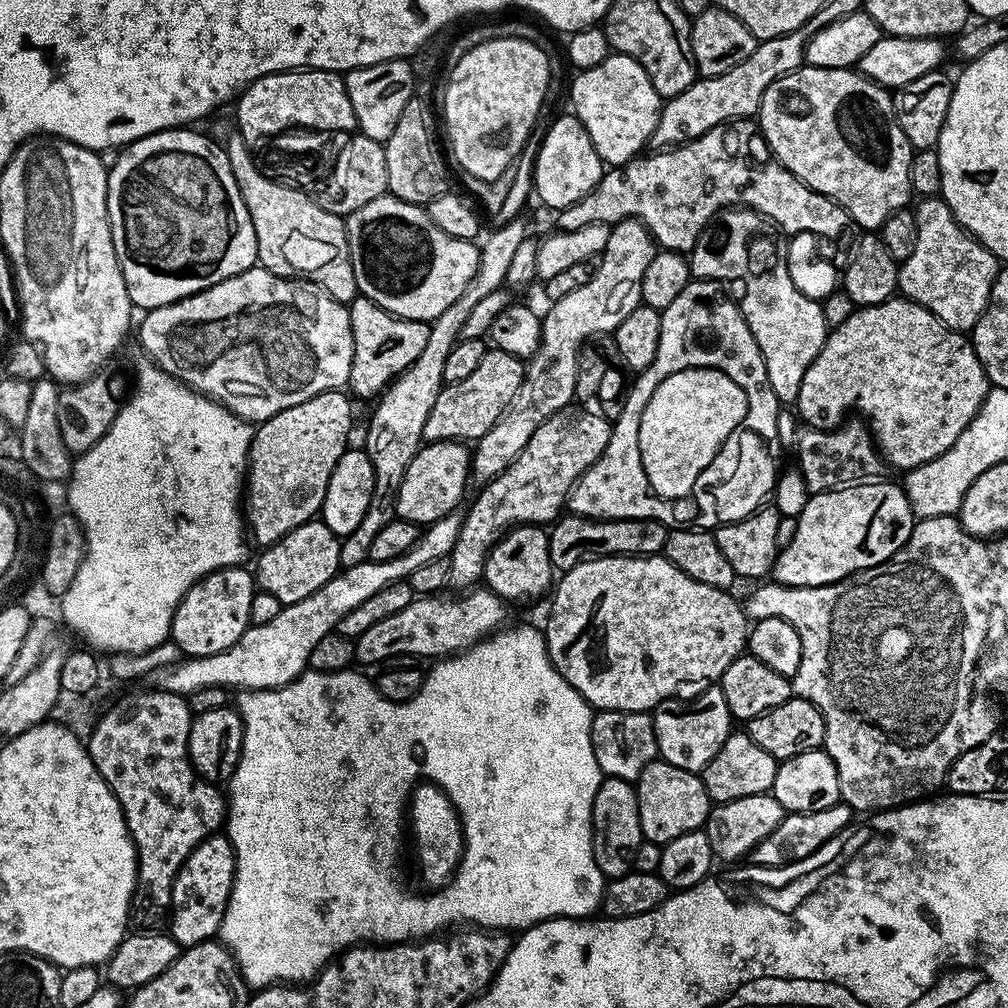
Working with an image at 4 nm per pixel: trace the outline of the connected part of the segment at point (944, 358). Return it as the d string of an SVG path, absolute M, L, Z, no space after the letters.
M893 298L881 304L866 304L857 307L850 314L850 318L846 318L846 322L842 322L842 326L829 331L818 358L814 358L814 362L810 362L810 366L806 370L806 378L802 378L802 390L798 390L794 411L804 419L803 423L807 427L830 430L831 428L840 427L846 419L846 414L848 414L844 412L848 412L853 408L856 411L853 413L859 414L866 421L872 439L876 441L876 447L879 448L880 454L885 461L891 467L893 464L896 468L911 470L930 462L934 458L938 458L942 454L946 454L946 450L950 450L950 446L954 446L954 442L958 442L958 434L962 434L962 430L966 430L966 426L970 426L970 422L978 414L978 410L989 390L990 385L986 370L982 366L978 354L972 348L971 339L965 333L957 332L954 328L947 328L934 313L926 310L922 305L914 303L913 300Z

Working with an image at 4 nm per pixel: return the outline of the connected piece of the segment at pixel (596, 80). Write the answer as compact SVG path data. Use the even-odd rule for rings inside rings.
M610 54L598 66L575 73L571 111L586 126L594 150L608 166L623 166L649 147L662 107L662 97L654 90L646 70L634 58Z

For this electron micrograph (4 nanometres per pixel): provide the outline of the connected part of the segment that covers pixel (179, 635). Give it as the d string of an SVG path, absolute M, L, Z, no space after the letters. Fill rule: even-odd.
M237 566L234 568L223 568L217 572L211 572L202 577L199 582L184 595L182 602L176 607L176 613L172 619L171 643L176 643L184 651L185 657L209 656L225 652L242 633L250 627L250 602L254 591L254 576L247 567Z

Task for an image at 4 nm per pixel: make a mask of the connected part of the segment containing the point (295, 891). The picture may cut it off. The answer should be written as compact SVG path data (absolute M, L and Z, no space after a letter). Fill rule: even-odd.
M528 624L508 627L501 627L487 640L479 640L455 656L437 659L433 663L436 665L427 669L418 694L406 702L390 702L371 679L367 680L362 673L353 670L306 670L298 679L281 688L254 688L237 695L240 697L234 700L234 707L244 723L242 754L226 785L226 835L236 852L236 877L218 936L235 958L249 989L259 990L283 983L300 986L311 982L341 952L365 942L406 944L435 937L453 926L523 930L544 920L588 918L595 913L592 912L595 908L597 911L603 905L606 877L602 870L598 870L592 853L592 803L602 779L592 745L594 709L552 664L548 644L539 627L531 628ZM421 781L437 784L447 794L464 828L464 854L460 857L460 865L449 883L424 894L428 896L404 892L404 880L400 877L400 839L406 836L406 805L413 787Z

